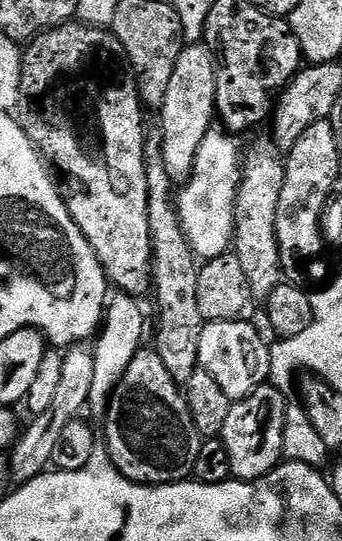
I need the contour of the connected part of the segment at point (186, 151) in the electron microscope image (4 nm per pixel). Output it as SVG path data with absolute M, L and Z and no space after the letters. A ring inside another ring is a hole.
M204 43L186 44L175 62L167 95L159 110L159 130L162 135L163 162L173 183L188 181L195 167L195 155L215 123L217 107L217 63L209 46Z

